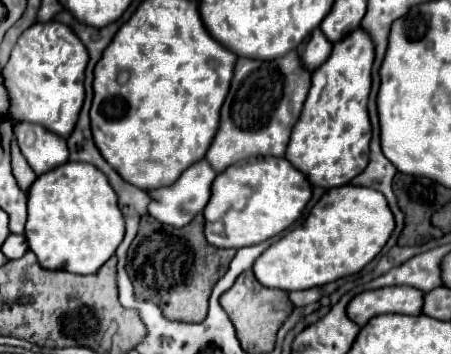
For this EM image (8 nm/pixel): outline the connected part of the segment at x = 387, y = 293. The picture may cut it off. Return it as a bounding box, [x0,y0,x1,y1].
[347,285,425,327]

